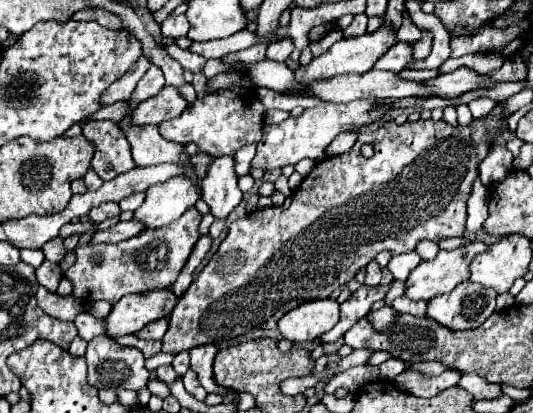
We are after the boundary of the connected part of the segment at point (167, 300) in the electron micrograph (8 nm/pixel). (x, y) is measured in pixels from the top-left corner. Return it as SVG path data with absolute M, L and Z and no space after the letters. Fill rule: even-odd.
M171 289L123 297L113 305L109 317L103 319L105 335L117 339L129 333L137 333L147 323L171 315L175 301L177 297L173 295Z

